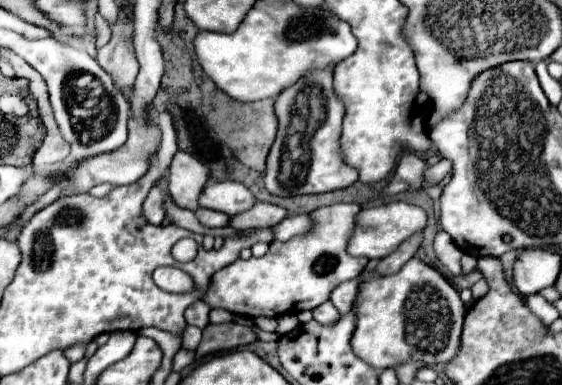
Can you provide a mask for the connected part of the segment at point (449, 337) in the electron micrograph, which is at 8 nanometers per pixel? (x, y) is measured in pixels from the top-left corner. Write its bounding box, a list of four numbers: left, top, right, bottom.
[350,257,466,369]

